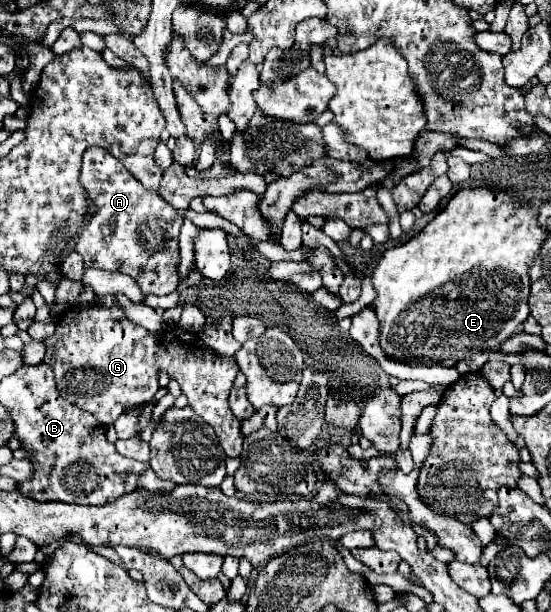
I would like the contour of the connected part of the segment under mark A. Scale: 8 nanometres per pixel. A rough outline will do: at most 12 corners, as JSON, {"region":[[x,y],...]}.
{"region":[[102,148],[80,182],[98,208],[84,266],[148,294],[178,286],[182,214]]}

